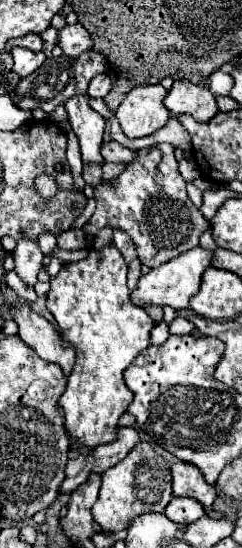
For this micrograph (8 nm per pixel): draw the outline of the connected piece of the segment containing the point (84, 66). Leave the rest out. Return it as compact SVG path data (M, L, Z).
M84 52L78 58L72 56L58 56L58 58L50 58L46 60L36 72L32 72L32 76L26 76L20 80L16 92L20 92L20 104L18 108L24 110L34 110L34 108L42 108L46 114L54 112L54 108L60 102L66 102L72 96L78 94L86 94L88 90L88 76L96 76L96 74L104 74L108 70L108 60L104 60L104 56L100 56L98 52Z

